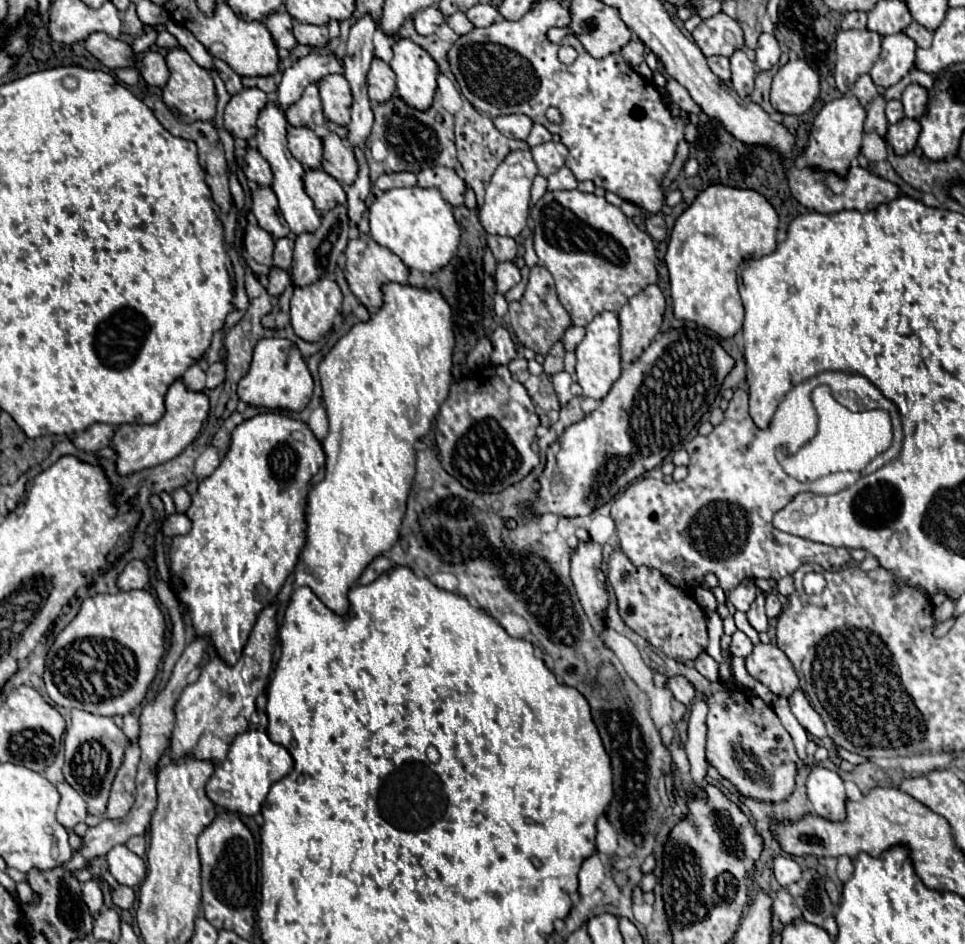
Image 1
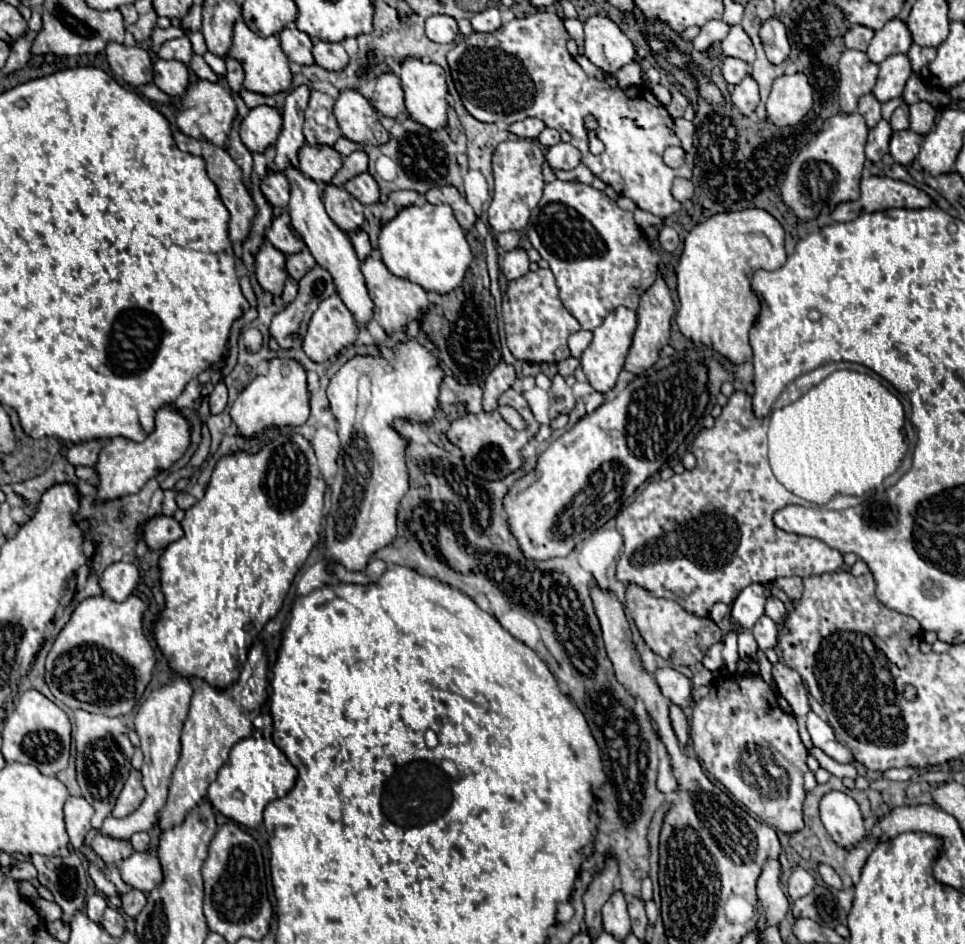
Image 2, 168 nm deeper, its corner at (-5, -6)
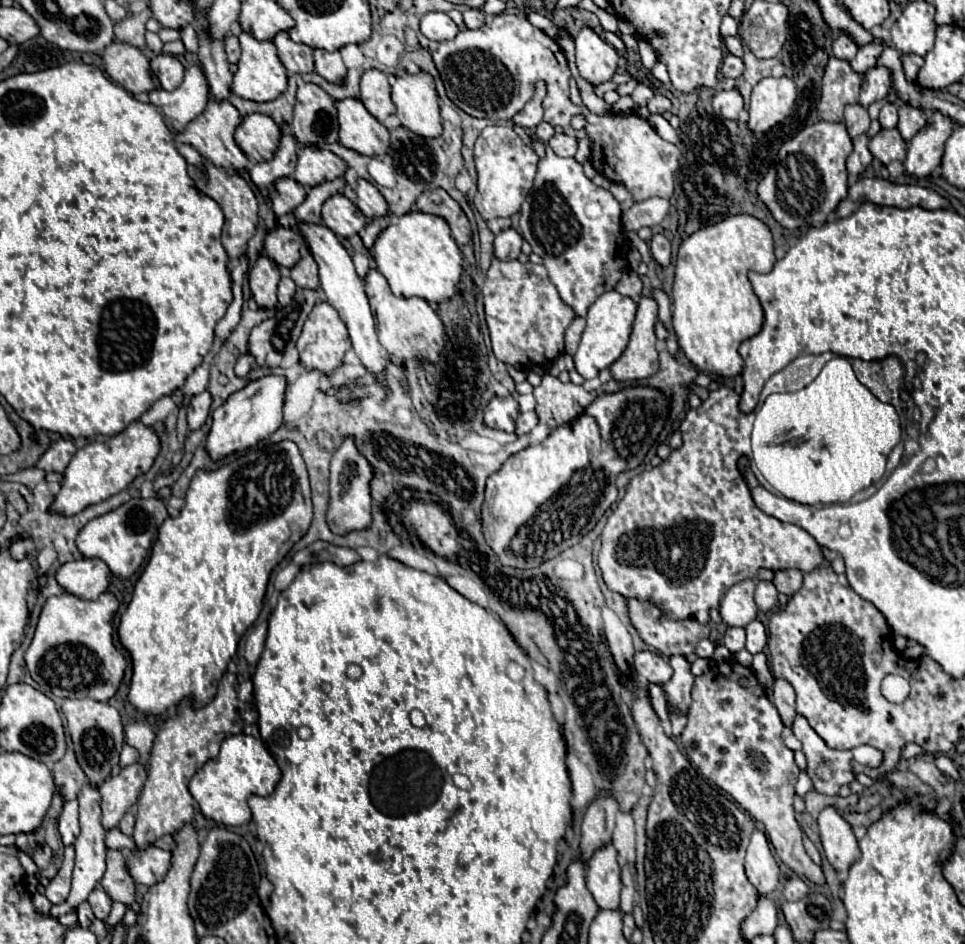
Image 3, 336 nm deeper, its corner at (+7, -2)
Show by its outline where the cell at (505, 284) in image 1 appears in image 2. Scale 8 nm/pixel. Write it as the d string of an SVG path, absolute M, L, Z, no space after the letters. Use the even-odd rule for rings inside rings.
M514 248L510 252L504 252L502 260L500 260L500 266L502 266L502 272L508 280L516 280L520 276L524 276L528 272L528 254L524 248Z

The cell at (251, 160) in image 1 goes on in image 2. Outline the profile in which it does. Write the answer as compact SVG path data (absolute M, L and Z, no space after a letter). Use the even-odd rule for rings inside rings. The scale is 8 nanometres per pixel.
M268 172L262 180L262 192L266 200L276 208L286 208L290 202L290 184L282 172Z

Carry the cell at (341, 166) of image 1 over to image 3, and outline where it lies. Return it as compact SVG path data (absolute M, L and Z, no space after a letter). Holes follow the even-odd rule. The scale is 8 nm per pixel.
M358 178L356 182L346 184L344 196L346 196L348 200L352 200L352 202L362 210L362 214L368 216L368 218L382 216L382 214L388 212L386 200L384 200L382 194L376 190L376 186L370 184L368 180Z

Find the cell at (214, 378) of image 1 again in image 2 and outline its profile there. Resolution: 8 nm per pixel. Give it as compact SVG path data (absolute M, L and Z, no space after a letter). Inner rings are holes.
M218 382L214 392L210 394L208 398L208 404L210 404L210 412L212 414L220 414L224 408L226 408L226 402L228 402L228 392L226 392L226 386L224 382Z

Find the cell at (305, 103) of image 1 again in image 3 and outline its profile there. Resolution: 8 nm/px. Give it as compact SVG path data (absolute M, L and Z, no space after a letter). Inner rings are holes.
M300 84L294 104L292 132L300 144L326 146L338 140L334 98L316 84Z

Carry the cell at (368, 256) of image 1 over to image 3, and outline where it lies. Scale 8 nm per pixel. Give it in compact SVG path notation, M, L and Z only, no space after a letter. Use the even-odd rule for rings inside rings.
M368 270L364 278L364 290L370 300L370 308L376 316L378 340L386 348L393 363L401 365L408 361L408 358L416 358L416 360L426 358L432 363L442 360L447 344L444 326L426 300L394 296L386 278L378 270Z

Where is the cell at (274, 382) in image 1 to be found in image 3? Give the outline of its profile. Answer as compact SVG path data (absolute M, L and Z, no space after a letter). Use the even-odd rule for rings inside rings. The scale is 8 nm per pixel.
M268 374L258 380L250 380L242 390L228 396L228 400L212 412L212 428L206 440L208 454L218 460L232 452L246 450L254 446L258 440L276 432L284 422L284 394L286 394L286 378Z

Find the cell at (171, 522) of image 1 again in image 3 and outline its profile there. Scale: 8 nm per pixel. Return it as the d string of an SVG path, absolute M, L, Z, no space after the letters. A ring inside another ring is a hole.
M132 498L130 502L122 504L118 510L112 510L110 514L104 514L102 518L90 520L78 534L76 544L82 556L86 558L100 558L108 564L110 572L118 578L128 578L136 572L136 568L142 564L142 560L148 556L152 540L156 538L158 526L168 518L166 506L160 498Z

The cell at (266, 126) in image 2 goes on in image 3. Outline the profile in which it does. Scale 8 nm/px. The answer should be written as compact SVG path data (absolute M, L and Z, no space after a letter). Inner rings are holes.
M266 114L244 116L240 126L234 132L234 140L236 140L238 148L248 156L250 162L262 162L262 160L270 158L270 154L274 154L274 146L278 146L278 138L280 138L280 126Z

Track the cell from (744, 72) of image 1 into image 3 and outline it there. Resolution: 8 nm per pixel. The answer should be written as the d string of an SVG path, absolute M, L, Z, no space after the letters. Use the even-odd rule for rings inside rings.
M730 88L730 90L720 90L714 94L712 98L712 106L716 110L716 114L720 114L722 118L730 118L730 120L736 120L744 102L742 102L742 96L736 88Z

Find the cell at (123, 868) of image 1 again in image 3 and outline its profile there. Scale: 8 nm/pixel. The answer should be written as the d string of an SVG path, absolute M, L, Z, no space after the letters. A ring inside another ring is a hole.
M154 846L146 850L134 850L126 858L126 868L136 884L152 886L166 876L166 870L170 868L170 852Z

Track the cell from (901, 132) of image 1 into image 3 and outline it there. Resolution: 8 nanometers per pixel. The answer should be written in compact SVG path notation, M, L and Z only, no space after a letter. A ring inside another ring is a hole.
M896 128L892 130L880 130L870 140L870 152L874 158L878 158L882 164L890 164L892 160L904 160L906 158L906 142L900 136Z

